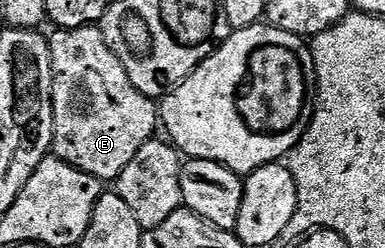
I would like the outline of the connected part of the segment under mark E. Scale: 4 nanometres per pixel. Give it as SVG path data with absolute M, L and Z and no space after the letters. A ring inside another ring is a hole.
M99 25L79 26L73 30L55 31L52 43L52 107L54 108L54 132L52 133L51 153L71 166L77 166L87 174L101 180L115 180L120 173L138 156L138 148L146 144L158 130L158 106L147 98L130 80L122 60L112 50L104 38Z

